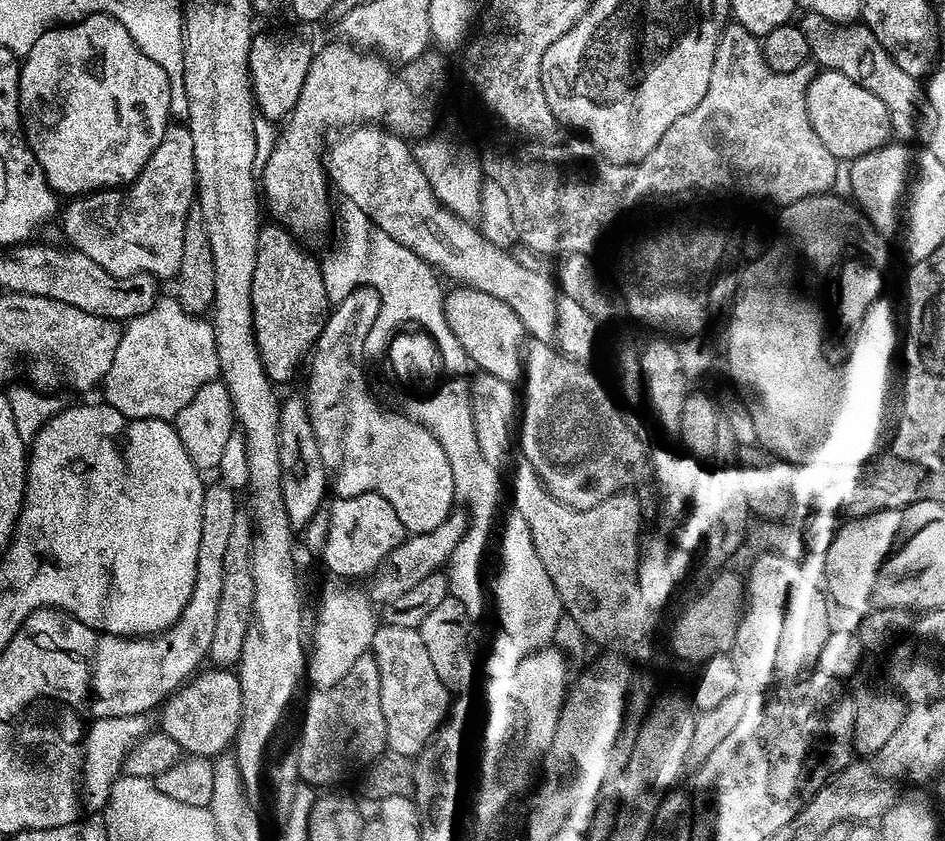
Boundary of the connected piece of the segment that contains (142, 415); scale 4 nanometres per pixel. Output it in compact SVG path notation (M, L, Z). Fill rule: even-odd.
M161 295L156 304L123 325L118 350L102 381L102 400L128 420L172 422L202 385L219 376L211 323L184 309L175 295Z

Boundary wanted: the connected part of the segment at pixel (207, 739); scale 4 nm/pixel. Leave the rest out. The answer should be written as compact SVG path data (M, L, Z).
M208 667L156 699L154 726L167 738L169 745L207 750L233 727L236 696L242 690L239 675L227 667Z

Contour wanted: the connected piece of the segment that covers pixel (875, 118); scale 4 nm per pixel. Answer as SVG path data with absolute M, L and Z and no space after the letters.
M833 70L833 72L820 72L817 76L813 75L808 81L806 110L810 114L810 124L814 126L818 138L826 142L826 150L830 150L830 154L840 162L851 162L870 150L883 147L893 135L892 119L886 106L882 106L882 98L878 98L878 94L870 94L866 86L862 86L859 80L847 72Z

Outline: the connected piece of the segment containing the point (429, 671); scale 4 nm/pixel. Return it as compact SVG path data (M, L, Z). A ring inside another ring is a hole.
M381 623L369 649L378 668L385 745L391 752L414 758L444 720L450 699L448 686L435 673L417 628Z

